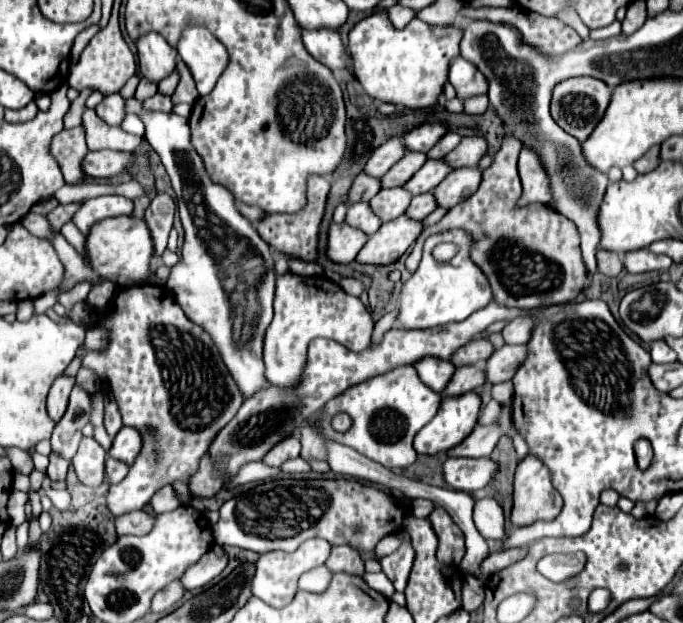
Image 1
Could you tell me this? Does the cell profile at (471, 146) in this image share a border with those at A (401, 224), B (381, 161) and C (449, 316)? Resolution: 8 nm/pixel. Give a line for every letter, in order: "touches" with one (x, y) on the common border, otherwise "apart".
A: apart
B: apart
C: apart

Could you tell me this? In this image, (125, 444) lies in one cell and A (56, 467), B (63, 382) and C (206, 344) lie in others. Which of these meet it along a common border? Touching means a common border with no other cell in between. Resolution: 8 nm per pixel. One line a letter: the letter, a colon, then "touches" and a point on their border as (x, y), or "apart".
A: apart
B: apart
C: touches (140, 440)

